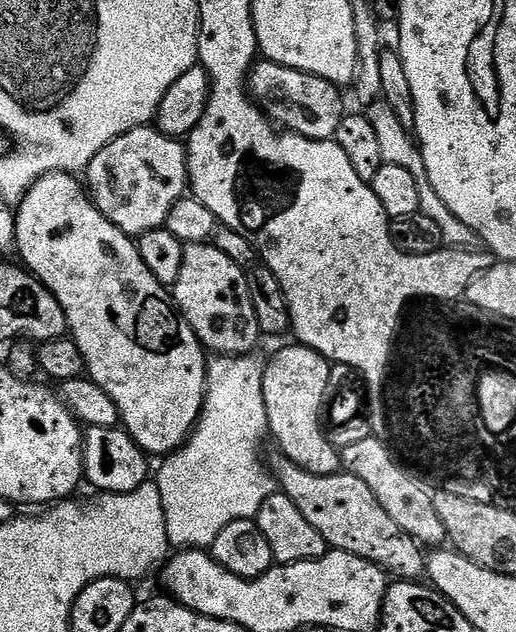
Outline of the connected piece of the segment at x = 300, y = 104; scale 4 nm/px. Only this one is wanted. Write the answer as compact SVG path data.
M260 62L253 67L247 81L250 95L259 104L273 125L283 126L297 136L311 140L330 140L335 137L346 108L340 101L341 89L329 80L318 78L309 72L299 72L281 64Z

